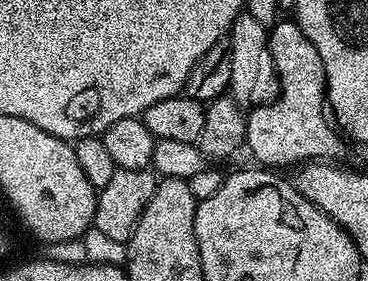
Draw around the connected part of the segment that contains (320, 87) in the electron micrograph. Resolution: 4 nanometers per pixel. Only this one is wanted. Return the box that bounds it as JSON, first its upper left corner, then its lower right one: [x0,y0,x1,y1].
[246,20,341,168]

